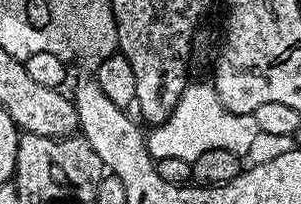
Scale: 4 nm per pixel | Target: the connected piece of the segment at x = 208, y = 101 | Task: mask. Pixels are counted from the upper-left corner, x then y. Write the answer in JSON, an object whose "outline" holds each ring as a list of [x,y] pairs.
{"outline":[[[205,81],[202,87],[188,88],[187,107],[188,103],[189,111],[185,111],[186,109],[173,111],[171,117],[167,117],[167,121],[156,124],[150,130],[153,132],[148,132],[149,153],[154,160],[179,157],[179,161],[192,163],[202,153],[207,153],[207,149],[227,149],[227,153],[248,156],[255,137],[259,137],[261,132],[253,114],[236,115],[228,111],[223,101],[219,101],[217,91],[209,81]]]}

